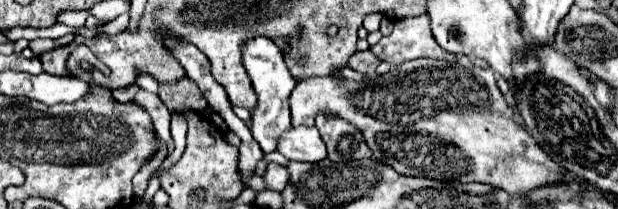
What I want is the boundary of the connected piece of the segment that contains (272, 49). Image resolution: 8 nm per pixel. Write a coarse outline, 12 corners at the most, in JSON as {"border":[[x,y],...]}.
{"border":[[258,34],[240,46],[258,96],[250,130],[264,152],[292,128],[294,78],[278,44]]}

